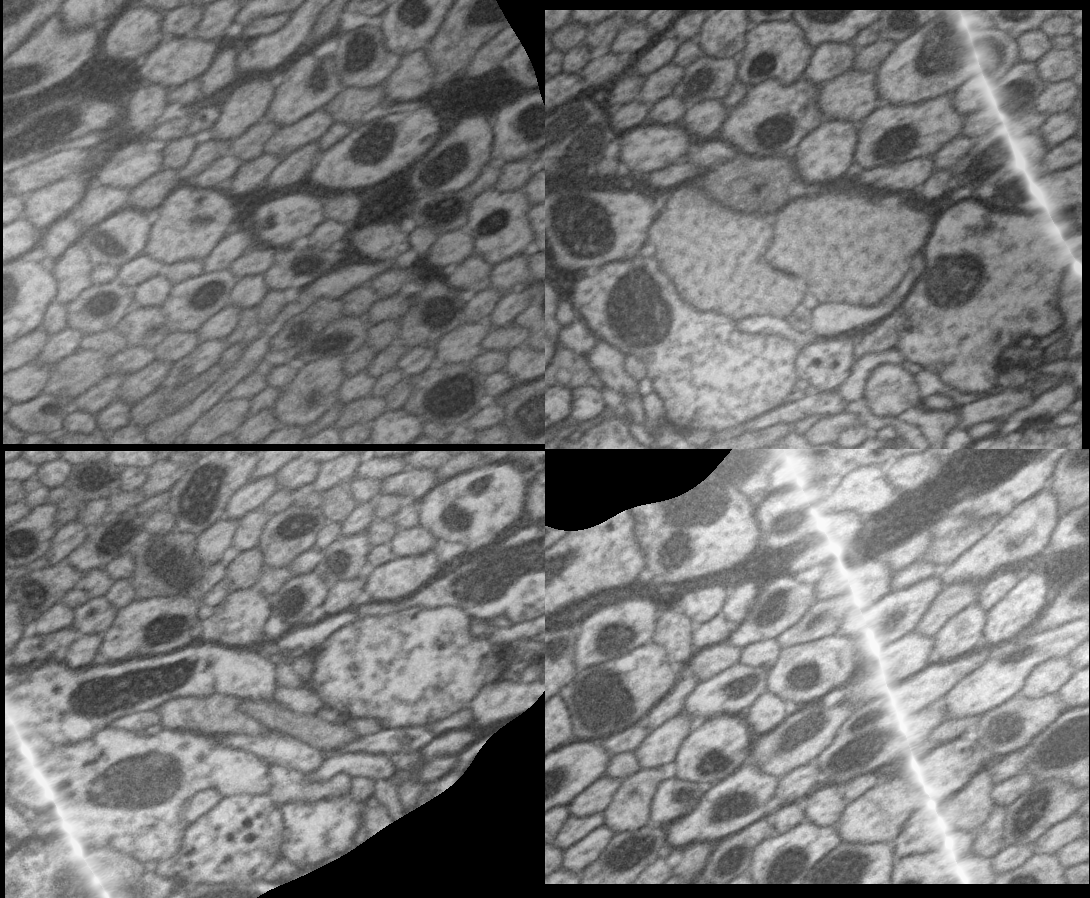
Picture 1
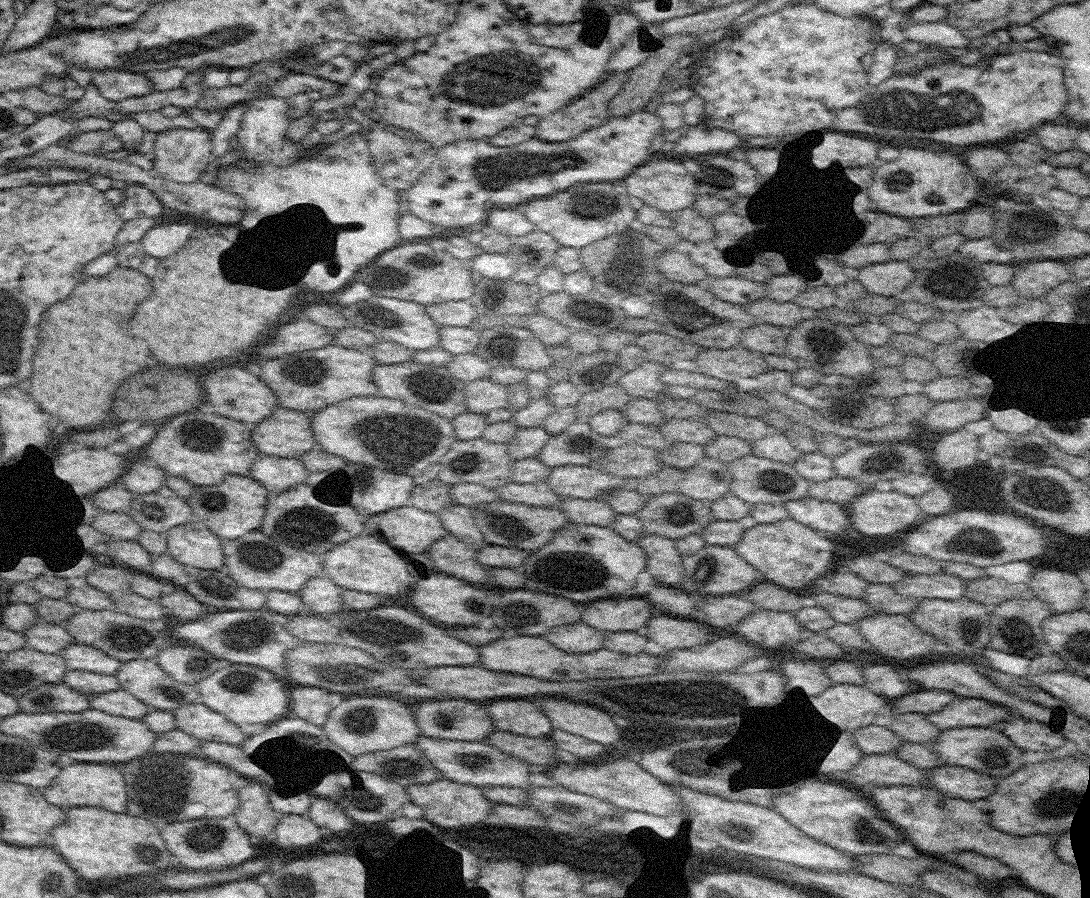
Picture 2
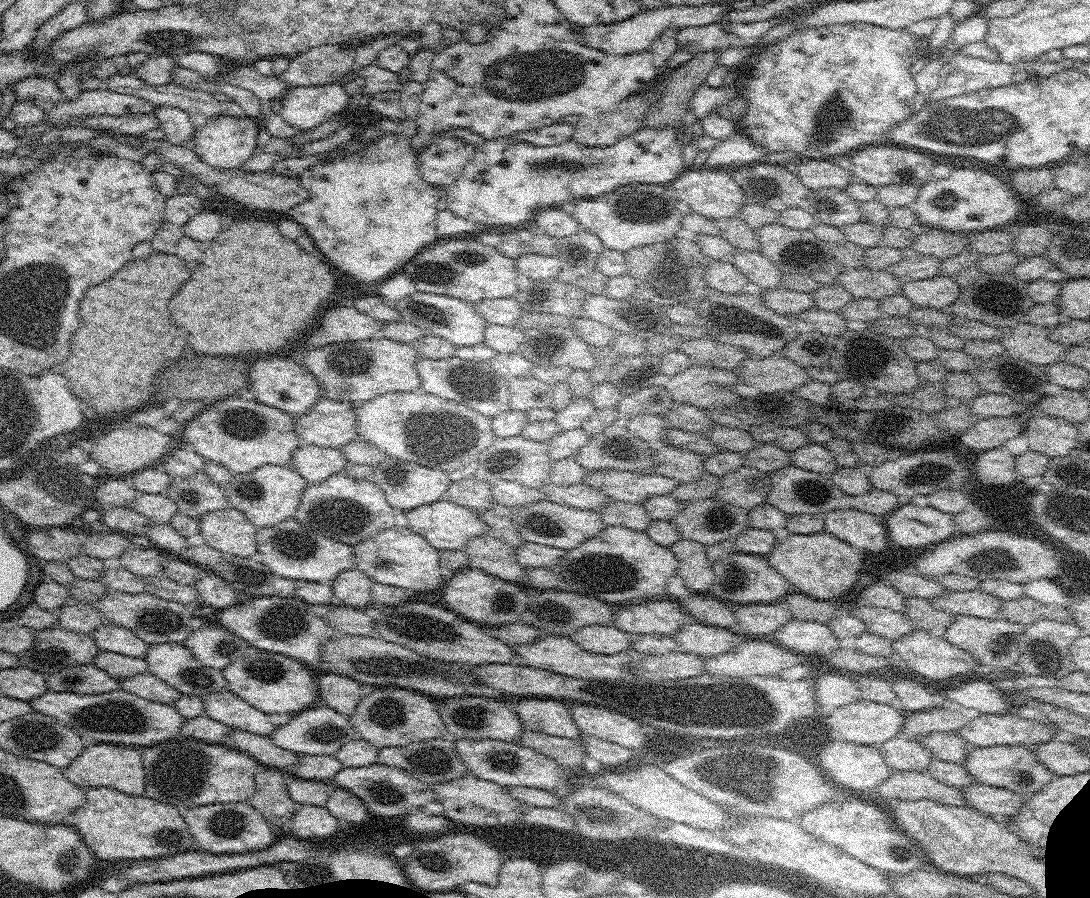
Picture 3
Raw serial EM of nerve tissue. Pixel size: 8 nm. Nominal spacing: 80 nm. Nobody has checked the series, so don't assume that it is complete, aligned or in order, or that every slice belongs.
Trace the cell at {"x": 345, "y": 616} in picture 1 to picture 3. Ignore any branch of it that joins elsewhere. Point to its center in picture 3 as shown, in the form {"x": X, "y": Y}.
{"x": 737, "y": 150}

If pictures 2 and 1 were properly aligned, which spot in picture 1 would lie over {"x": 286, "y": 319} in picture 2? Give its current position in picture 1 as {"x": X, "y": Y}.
{"x": 912, "y": 191}

